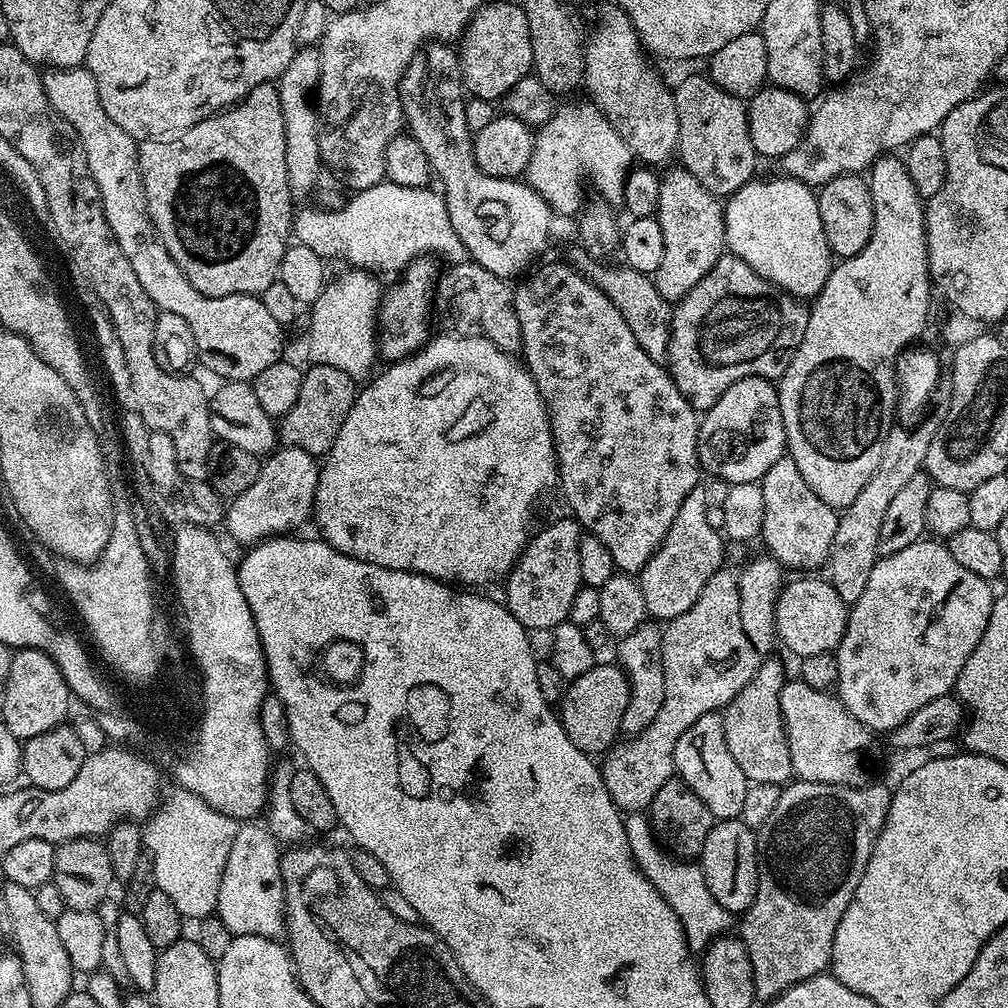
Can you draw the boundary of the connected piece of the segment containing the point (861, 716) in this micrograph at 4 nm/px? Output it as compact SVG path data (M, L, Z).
M932 538L915 540L906 550L898 550L898 554L880 556L874 570L870 570L870 582L866 582L862 598L851 605L844 637L834 653L838 662L836 692L844 709L873 733L890 734L914 710L922 710L926 702L949 695L962 666L966 666L966 658L970 658L986 630L994 599L992 587L978 574L970 574L947 546Z

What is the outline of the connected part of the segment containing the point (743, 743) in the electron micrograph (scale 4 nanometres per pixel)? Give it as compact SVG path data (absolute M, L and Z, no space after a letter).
M773 658L761 660L754 678L742 686L728 707L723 709L726 746L734 754L734 762L752 784L787 785L793 779L792 759L788 735L784 729L784 715L780 705L782 686L786 683L784 668Z

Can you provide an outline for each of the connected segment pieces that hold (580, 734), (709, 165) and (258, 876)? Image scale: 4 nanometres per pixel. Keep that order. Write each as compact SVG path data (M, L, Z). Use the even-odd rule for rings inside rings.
M597 662L590 670L586 670L586 674L565 687L564 696L558 703L560 725L566 730L570 742L578 746L578 750L593 758L599 757L617 743L621 735L622 714L627 710L630 696L628 679L620 664Z
M707 75L688 76L674 88L678 110L678 160L717 198L727 198L757 175L758 157L750 142L748 110L739 96L722 90Z
M256 822L239 825L234 842L231 843L230 856L222 870L215 909L233 936L276 938L285 931L284 883L280 877L281 855L278 842L267 827L260 825L259 828Z

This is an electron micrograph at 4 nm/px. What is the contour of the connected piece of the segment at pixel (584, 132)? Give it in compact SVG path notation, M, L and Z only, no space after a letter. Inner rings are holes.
M595 103L557 107L555 114L535 133L526 173L526 183L548 203L553 213L575 217L581 211L584 179L587 178L605 201L620 202L624 183L634 167L634 157L626 142L612 129Z

